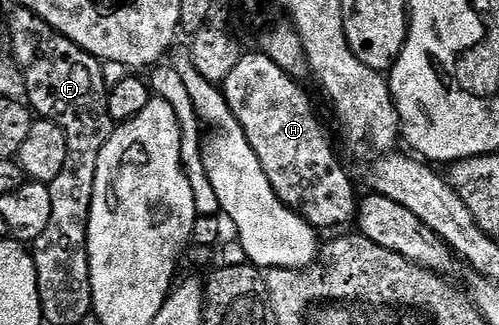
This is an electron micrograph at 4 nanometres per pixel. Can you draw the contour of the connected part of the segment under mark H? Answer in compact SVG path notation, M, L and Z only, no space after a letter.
M262 51L245 52L240 62L226 75L222 86L226 103L230 103L230 111L234 111L234 119L242 127L250 147L254 147L254 155L258 155L258 163L262 163L262 171L266 171L266 179L270 179L270 187L278 195L287 209L300 214L313 229L336 229L339 225L353 224L358 192L352 186L348 173L342 162L336 158L332 150L332 141L324 130L318 114L312 110L312 101L297 78L291 77L274 59L267 57Z

